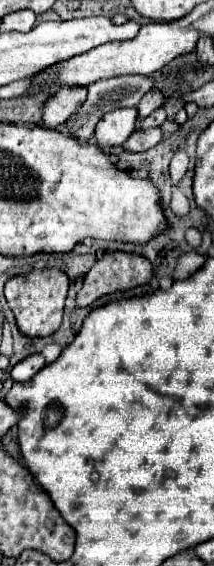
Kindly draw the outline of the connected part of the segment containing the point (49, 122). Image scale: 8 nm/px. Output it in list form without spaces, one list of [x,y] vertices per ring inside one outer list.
[[[74,87],[74,89],[62,89],[56,95],[52,95],[44,107],[42,125],[48,129],[54,129],[62,123],[66,123],[86,101],[86,89]]]

